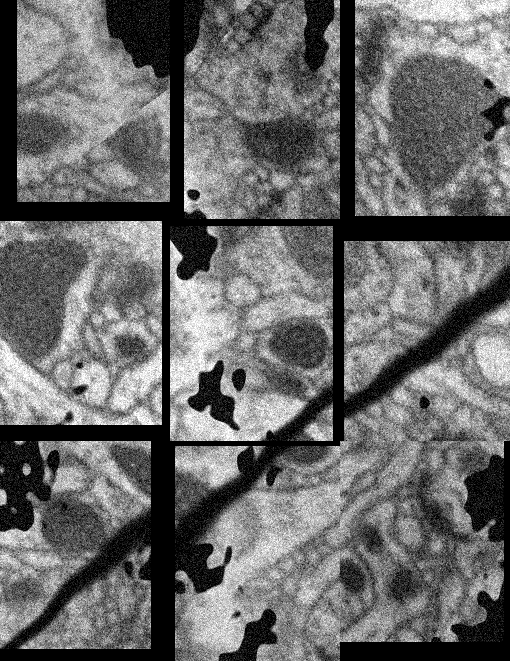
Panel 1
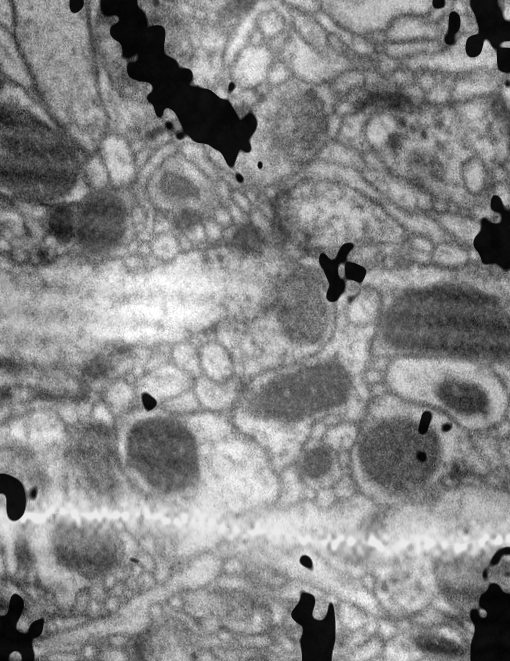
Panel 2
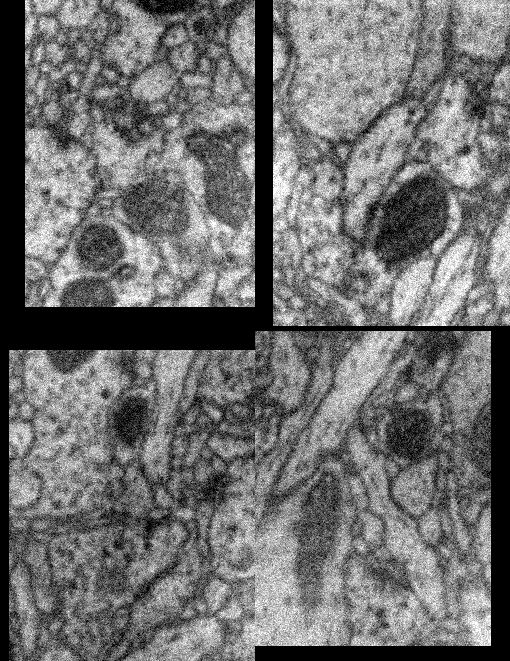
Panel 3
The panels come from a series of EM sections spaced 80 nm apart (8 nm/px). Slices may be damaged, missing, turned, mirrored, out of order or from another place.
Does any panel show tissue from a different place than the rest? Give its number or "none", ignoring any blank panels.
3

